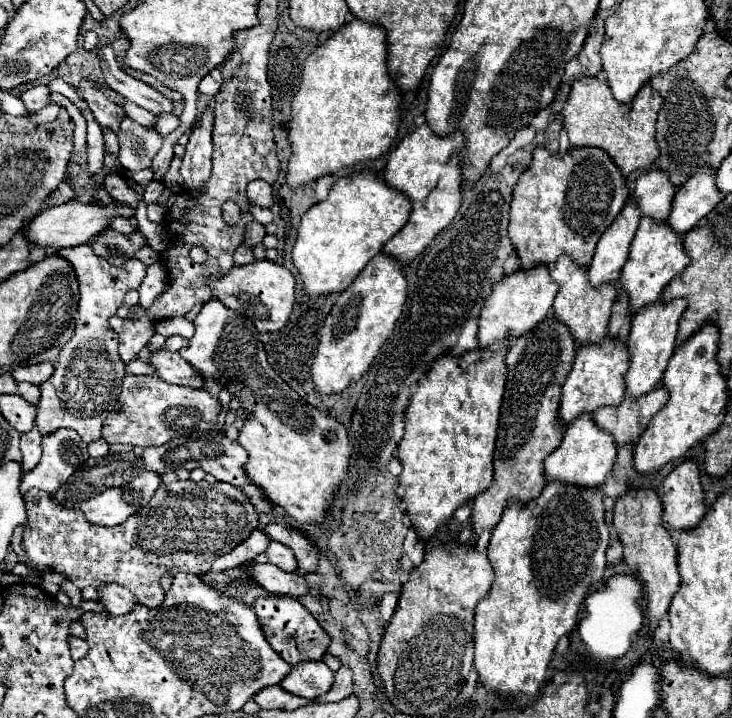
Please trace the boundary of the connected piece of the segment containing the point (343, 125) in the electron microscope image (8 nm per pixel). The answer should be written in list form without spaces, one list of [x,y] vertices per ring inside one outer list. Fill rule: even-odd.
[[[350,20],[348,24],[344,24],[338,32],[334,32],[322,46],[316,48],[316,52],[312,52],[306,62],[304,62],[304,72],[302,72],[302,84],[300,84],[300,90],[296,92],[294,100],[292,100],[292,122],[290,122],[290,144],[292,144],[292,158],[288,162],[288,172],[286,172],[286,180],[292,188],[296,186],[302,186],[302,184],[308,184],[324,174],[334,174],[342,168],[352,168],[356,166],[358,162],[362,160],[374,160],[378,158],[380,154],[384,154],[390,144],[394,142],[396,134],[398,134],[398,126],[400,126],[400,110],[402,110],[402,92],[398,90],[398,86],[394,84],[394,80],[390,78],[388,74],[388,48],[386,48],[386,30],[380,28],[378,24],[372,24],[372,22],[364,22],[364,20]]]

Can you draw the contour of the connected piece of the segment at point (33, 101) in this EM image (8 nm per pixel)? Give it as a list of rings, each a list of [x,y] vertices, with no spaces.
[[[34,86],[22,94],[22,100],[30,112],[38,112],[50,104],[50,88],[48,86]]]

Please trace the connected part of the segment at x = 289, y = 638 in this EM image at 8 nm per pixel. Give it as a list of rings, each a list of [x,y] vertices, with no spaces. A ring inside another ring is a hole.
[[[268,596],[260,598],[254,604],[258,622],[262,626],[262,632],[266,634],[270,646],[292,666],[304,660],[322,660],[330,646],[330,636],[326,630],[318,624],[318,620],[296,600],[290,596]]]

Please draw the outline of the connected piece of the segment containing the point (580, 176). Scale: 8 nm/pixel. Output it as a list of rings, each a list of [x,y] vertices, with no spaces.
[[[582,146],[582,148],[570,148],[566,154],[554,154],[546,148],[534,148],[532,162],[528,170],[522,172],[514,188],[510,206],[508,234],[520,256],[520,266],[528,270],[536,264],[554,264],[562,254],[572,256],[572,260],[580,266],[588,266],[594,256],[598,238],[620,214],[628,196],[630,188],[626,186],[626,176],[612,162],[612,158],[606,156],[602,148]]]

